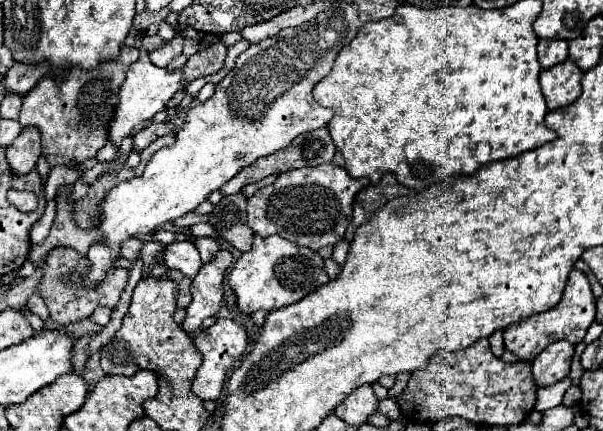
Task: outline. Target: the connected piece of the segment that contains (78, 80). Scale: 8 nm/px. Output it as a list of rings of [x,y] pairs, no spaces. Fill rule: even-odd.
[[[121,46],[121,56],[115,60],[105,60],[93,70],[65,70],[59,82],[49,74],[41,78],[29,94],[25,94],[19,122],[21,126],[37,126],[41,130],[43,156],[51,166],[69,164],[71,160],[85,162],[107,144],[107,126],[117,104],[117,90],[127,68],[137,60],[137,54],[137,48]]]

